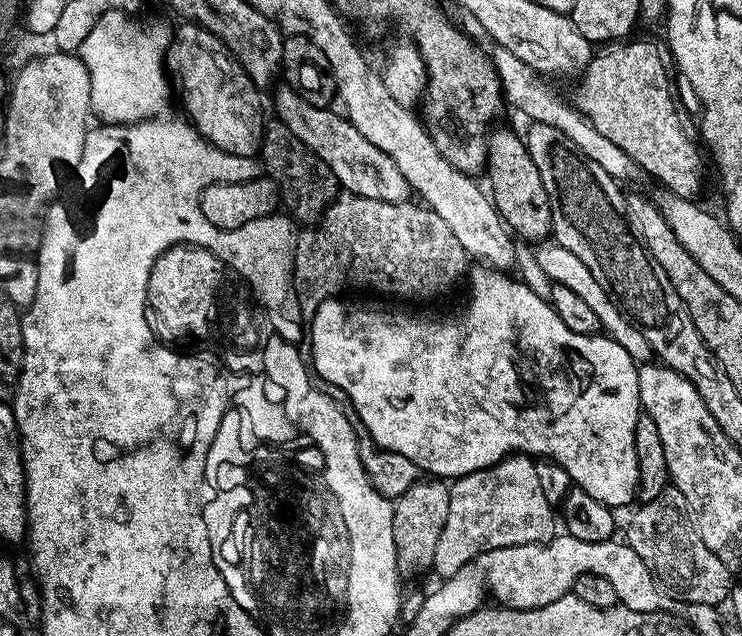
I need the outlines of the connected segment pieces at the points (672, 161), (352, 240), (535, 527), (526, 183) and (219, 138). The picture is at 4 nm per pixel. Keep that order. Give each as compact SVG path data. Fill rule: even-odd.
M631 40L613 43L593 55L578 77L580 85L576 88L574 105L593 124L595 130L610 138L614 145L621 147L633 159L641 173L649 172L672 195L695 201L704 184L704 160L676 113L676 100L672 97L668 68L660 57L658 45L648 40Z
M341 191L319 223L297 235L292 289L301 317L310 318L327 300L343 297L347 288L365 288L368 292L381 292L384 296L397 296L400 300L436 300L446 295L463 276L465 279L469 275L470 257L462 242L458 242L454 230L446 226L433 208L420 202L412 203L408 200L397 204L382 202L378 198Z
M517 454L474 474L453 479L448 493L450 514L446 514L446 526L442 538L438 538L438 550L434 550L432 563L437 577L458 574L466 562L486 550L523 544L542 545L557 535L558 516L552 513L554 505L546 502L533 457Z
M496 132L492 137L487 137L486 164L488 180L492 183L490 199L505 224L521 241L547 241L552 236L550 198L546 194L542 174L538 174L538 166L534 166L534 158L528 152L528 145L521 133L519 136L516 132Z
M191 22L179 26L168 45L166 68L174 77L175 87L180 87L183 115L218 150L231 156L255 157L266 123L266 116L260 113L261 89L213 32Z

